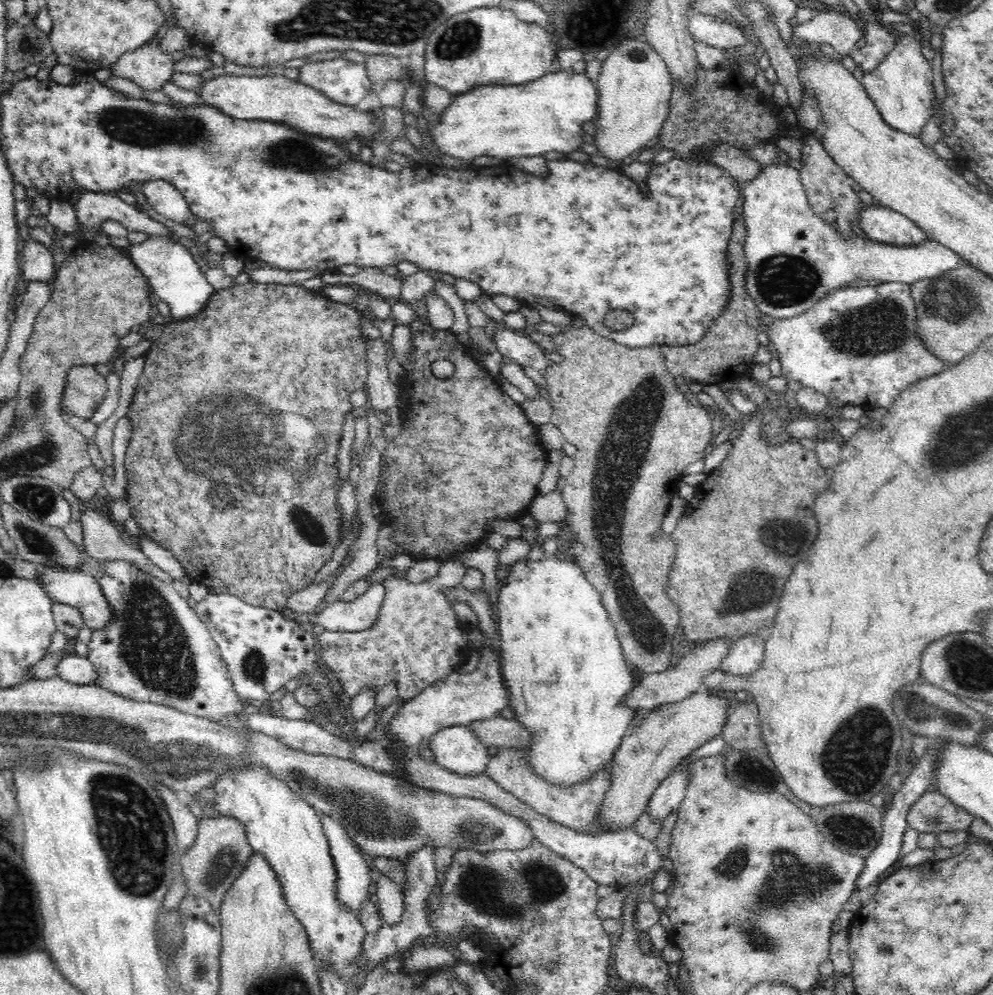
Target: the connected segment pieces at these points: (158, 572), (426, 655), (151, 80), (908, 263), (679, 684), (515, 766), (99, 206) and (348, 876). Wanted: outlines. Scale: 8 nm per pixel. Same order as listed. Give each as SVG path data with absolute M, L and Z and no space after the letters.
M95 503L81 504L83 548L94 561L126 561L138 570L171 584L173 579L162 568L153 564L137 546L128 543L118 527L94 510Z
M448 559L446 564L441 564L438 576L421 584L412 584L392 574L383 582L387 592L376 624L360 632L324 631L317 636L318 655L322 665L334 672L351 700L366 688L373 688L378 694L386 685L396 681L398 683L397 700L405 703L416 695L420 695L420 692L424 692L428 686L448 678L449 674L457 670L461 660L467 652L472 650L472 646L467 641L466 632L469 627L464 626L460 618L456 617L456 613L452 611L454 602L447 599L445 592L462 585L465 572L466 566Z
M156 34L134 52L124 53L111 68L113 76L130 79L140 88L152 91L161 90L171 81L175 63L170 53L160 49L160 41L154 41L155 38Z
M776 163L761 170L761 173L751 181L748 181L742 186L742 194L744 197L744 228L745 228L745 242L744 242L744 256L748 261L748 268L746 268L746 291L754 303L760 314L769 314L775 319L787 319L793 316L798 316L807 310L810 310L819 300L822 300L830 292L834 292L836 289L844 286L844 284L850 284L852 280L861 278L864 280L881 280L882 282L903 282L906 284L912 284L913 282L922 279L931 279L939 277L944 273L961 267L962 264L967 264L963 258L960 258L955 252L952 252L949 248L946 248L943 244L940 244L937 240L933 240L931 237L926 238L922 244L908 244L908 246L896 246L895 244L886 244L884 242L878 242L876 240L863 239L858 236L843 236L838 234L835 228L831 227L829 222L822 220L814 211L812 206L808 203L808 197L801 181L800 171L785 163Z
M718 636L718 638L706 640L702 642L702 646L699 645L688 656L684 656L678 662L678 666L662 672L646 673L640 682L636 682L635 688L632 688L627 698L624 699L624 705L632 707L632 711L634 711L631 729L635 729L641 723L641 720L655 708L681 701L684 698L688 698L688 696L692 696L692 694L696 694L696 692L704 690L705 676L721 667L721 660L728 654L728 651L740 637L742 636L732 636L732 638Z
M520 748L499 749L498 753L491 757L485 770L500 788L516 796L518 800L530 805L534 811L548 817L554 822L562 824L580 834L600 835L606 833L606 827L599 820L599 812L611 785L610 765L600 768L588 782L572 784L572 786L560 786L550 784L540 778L527 761L525 750Z
M84 190L74 205L79 226L86 230L99 230L100 224L108 220L119 222L128 232L144 232L156 236L177 239L174 232L164 224L150 218L146 212L126 204L114 193L90 192Z
M321 815L321 824L328 837L330 855L336 865L336 893L340 903L358 915L371 882L370 869L362 857L361 848L352 842L348 830L335 816Z

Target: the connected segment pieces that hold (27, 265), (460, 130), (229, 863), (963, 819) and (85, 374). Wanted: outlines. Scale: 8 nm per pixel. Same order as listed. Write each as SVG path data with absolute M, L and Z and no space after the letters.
M33 238L24 241L22 251L21 267L24 278L30 280L41 280L52 285L56 276L52 253L43 244L36 242Z
M572 70L547 73L546 76L520 85L483 85L472 91L460 93L452 104L436 120L429 120L428 126L434 145L441 154L471 161L481 156L509 160L512 156L538 156L556 150L569 153L583 150L584 128L582 124L596 121L599 114L599 93L597 84Z
M204 814L198 823L199 832L192 848L182 852L179 857L179 870L188 886L186 895L205 898L214 912L220 912L226 892L240 876L255 850L249 843L242 821L238 821L236 817Z
M937 790L926 791L910 808L907 816L907 824L910 828L916 829L918 833L930 832L936 836L940 834L948 834L950 832L968 831L972 826L975 816L966 812L963 808L957 807L940 794Z
M80 365L71 368L67 374L67 382L63 387L63 412L78 416L78 418L92 418L94 412L106 398L106 386L106 377L98 373L94 365Z

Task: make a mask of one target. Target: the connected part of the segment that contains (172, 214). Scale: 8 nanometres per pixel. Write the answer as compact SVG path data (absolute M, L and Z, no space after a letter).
M156 179L142 184L141 188L148 203L155 207L156 213L166 217L166 219L184 224L184 220L191 209L184 195L176 190L174 184Z

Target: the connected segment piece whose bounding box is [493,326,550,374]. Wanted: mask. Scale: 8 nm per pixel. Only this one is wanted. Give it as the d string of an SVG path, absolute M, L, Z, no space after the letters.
M500 326L493 338L497 351L502 356L512 358L522 367L531 366L543 374L550 364L546 352L527 336L527 332L515 332Z

